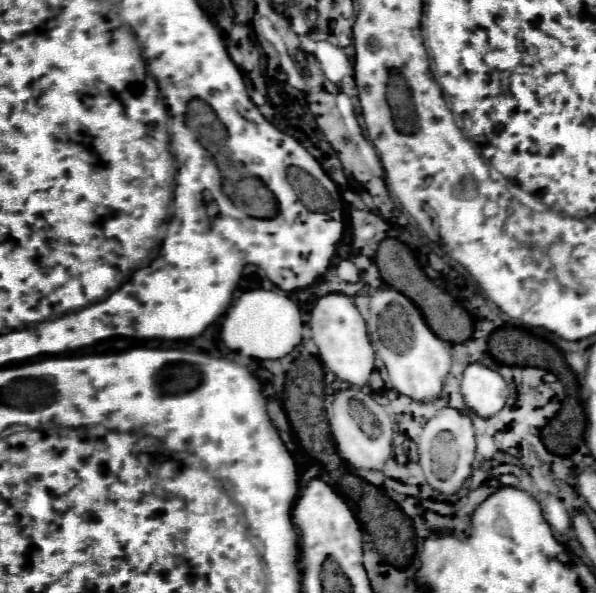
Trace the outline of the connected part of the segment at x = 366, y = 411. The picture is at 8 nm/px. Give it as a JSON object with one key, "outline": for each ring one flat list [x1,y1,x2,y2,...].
{"outline":[[360,387,338,391,334,399,334,411,330,417,330,431,340,457,352,467,362,471,380,471,392,453,392,421,382,405,370,395,362,393]]}

